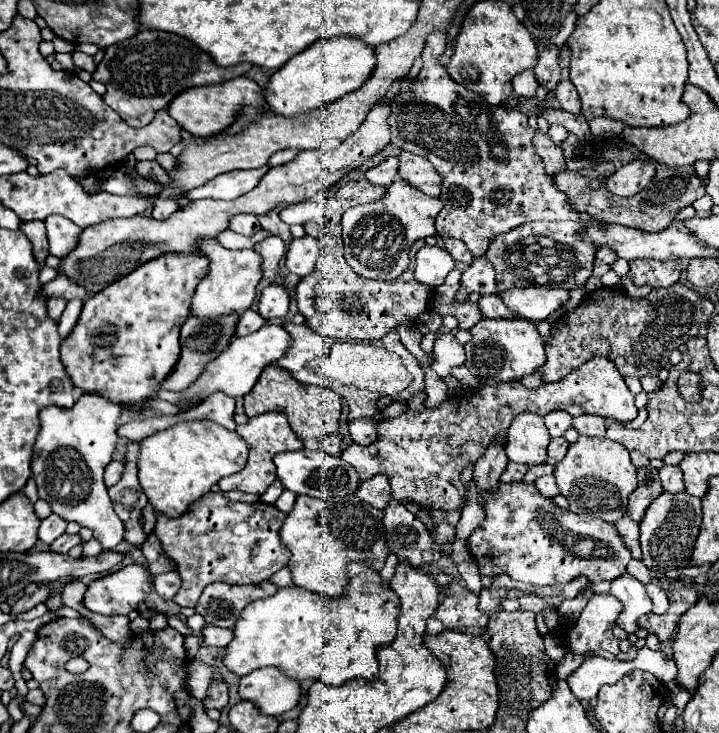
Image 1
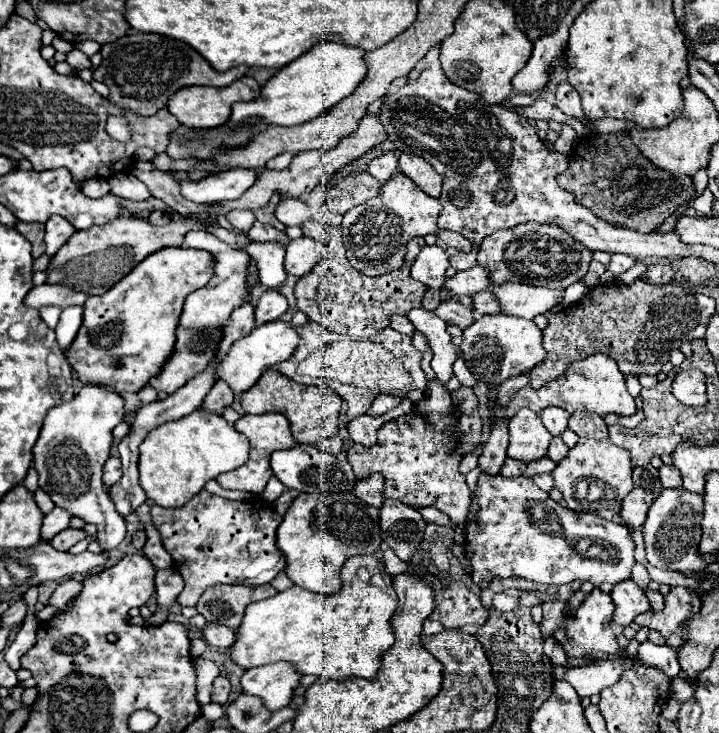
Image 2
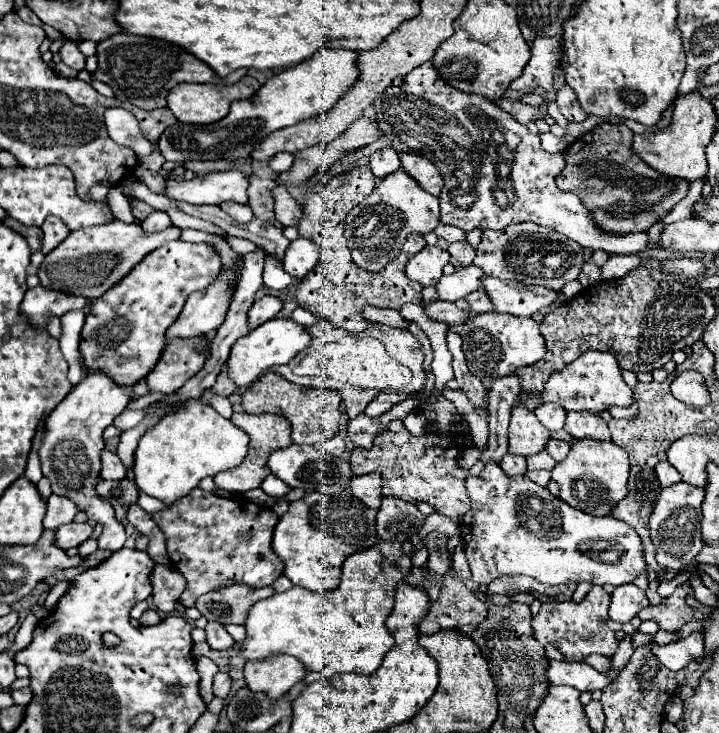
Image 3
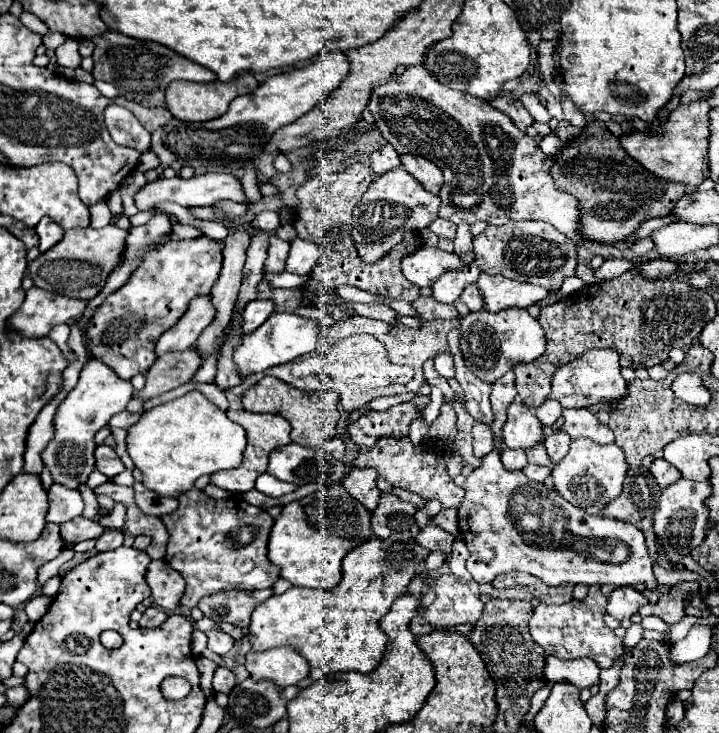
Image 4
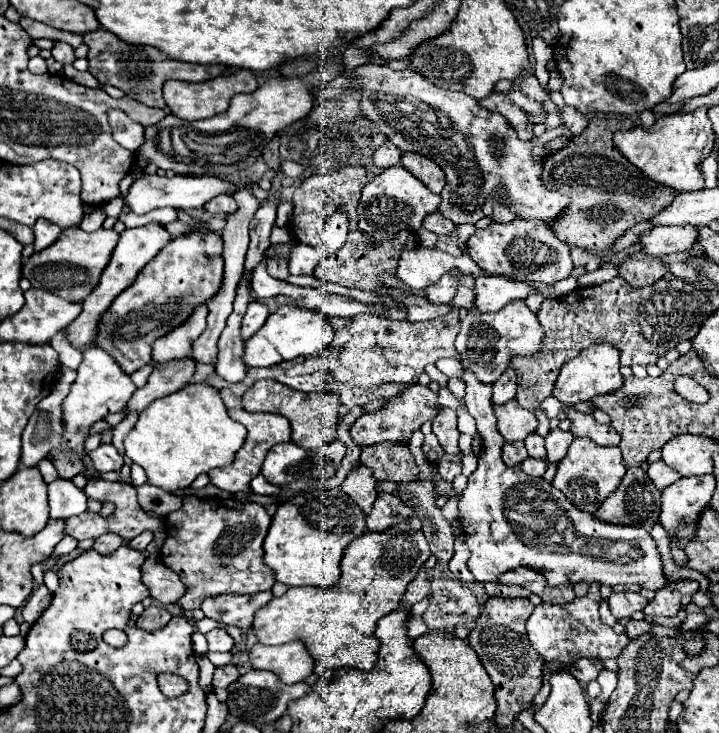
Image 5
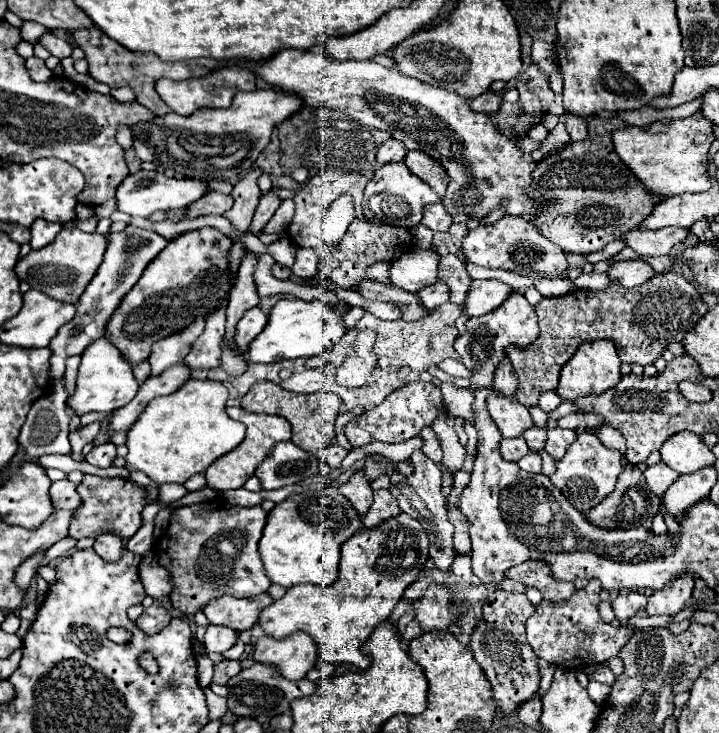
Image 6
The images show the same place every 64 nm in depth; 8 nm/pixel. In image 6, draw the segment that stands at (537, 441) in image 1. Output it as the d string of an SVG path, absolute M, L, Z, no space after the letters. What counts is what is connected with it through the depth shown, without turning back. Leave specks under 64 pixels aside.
M494 388L488 394L488 412L504 438L520 436L532 426L528 408L520 404L516 396L500 396Z

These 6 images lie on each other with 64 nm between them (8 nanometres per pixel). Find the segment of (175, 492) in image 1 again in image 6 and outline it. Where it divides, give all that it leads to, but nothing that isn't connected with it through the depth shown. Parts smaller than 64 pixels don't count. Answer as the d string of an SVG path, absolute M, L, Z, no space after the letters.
M186 380L176 392L154 398L126 436L126 470L140 470L156 484L184 484L192 474L204 472L212 460L236 448L246 426L226 414L228 388L220 380Z

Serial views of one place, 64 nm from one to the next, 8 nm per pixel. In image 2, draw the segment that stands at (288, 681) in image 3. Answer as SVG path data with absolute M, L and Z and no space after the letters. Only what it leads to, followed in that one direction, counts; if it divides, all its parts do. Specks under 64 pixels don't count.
M280 660L260 668L248 668L242 676L242 692L260 696L268 710L278 710L288 706L300 678L302 676L292 668L292 664Z

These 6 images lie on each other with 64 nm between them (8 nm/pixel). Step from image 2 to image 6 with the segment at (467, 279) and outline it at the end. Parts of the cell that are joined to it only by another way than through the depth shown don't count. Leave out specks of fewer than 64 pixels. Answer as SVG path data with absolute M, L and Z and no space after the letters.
M436 282L436 284L420 290L416 296L418 296L420 304L424 304L424 308L434 310L434 308L438 308L440 304L448 302L448 292L450 292L450 290L448 290L448 286L446 286L444 282Z

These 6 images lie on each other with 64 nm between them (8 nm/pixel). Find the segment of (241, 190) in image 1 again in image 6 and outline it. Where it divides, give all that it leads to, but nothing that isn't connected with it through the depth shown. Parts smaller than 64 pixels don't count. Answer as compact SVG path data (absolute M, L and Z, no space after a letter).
M138 170L136 174L128 174L118 190L116 190L116 210L130 214L130 216L152 216L154 212L168 212L168 210L182 210L188 204L196 202L198 198L202 198L208 192L206 184L202 184L200 180L176 180L176 178L166 178L164 174L158 172L150 172L150 170Z

